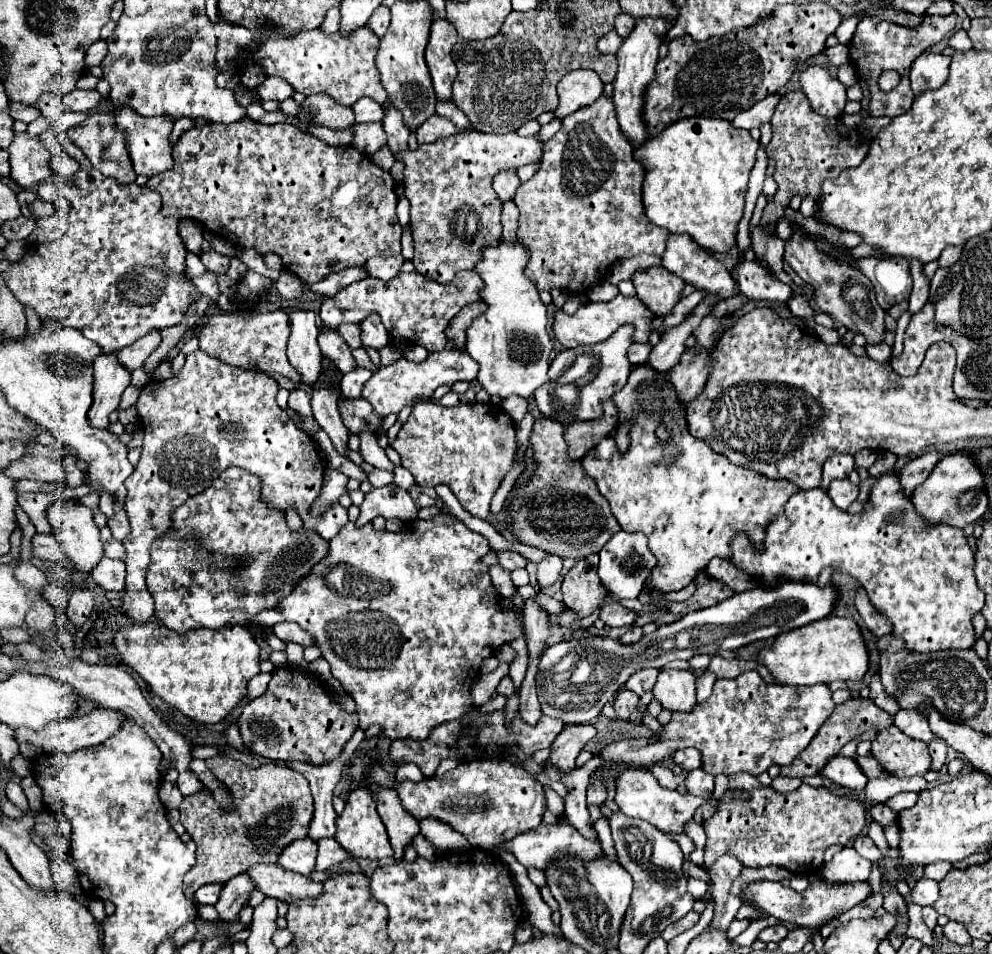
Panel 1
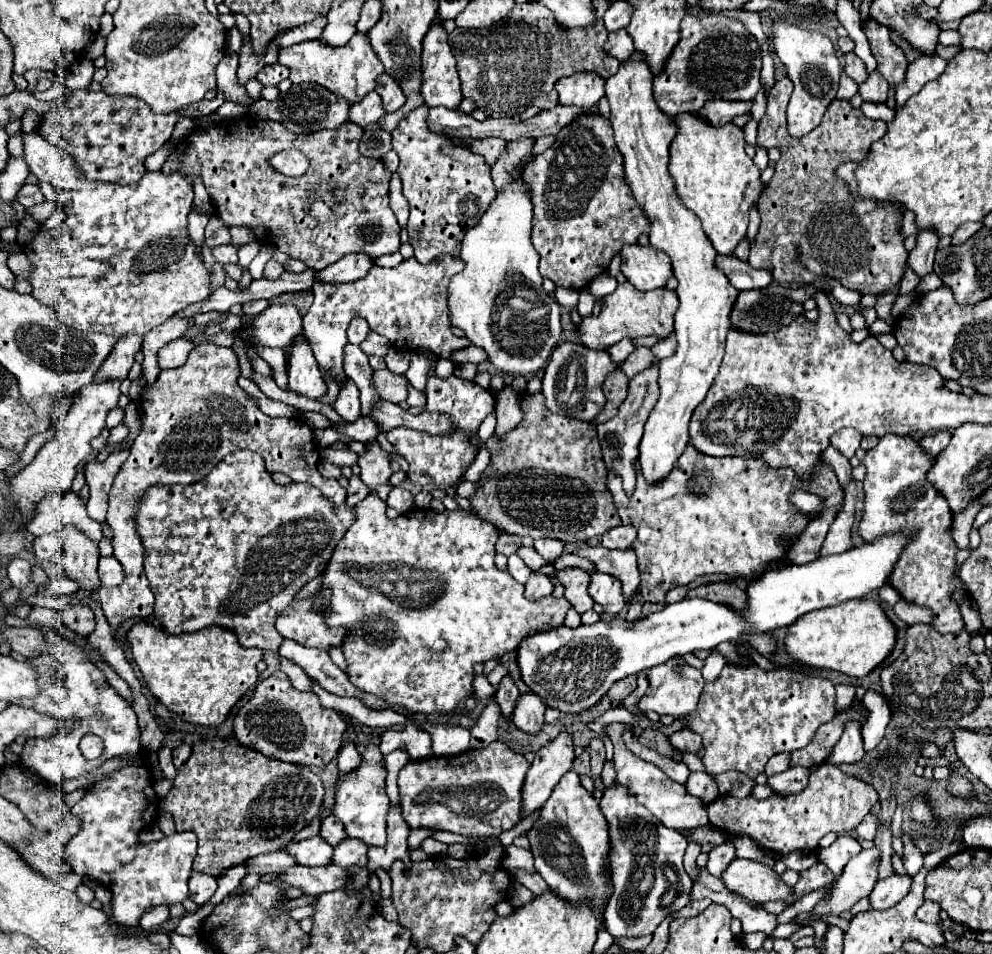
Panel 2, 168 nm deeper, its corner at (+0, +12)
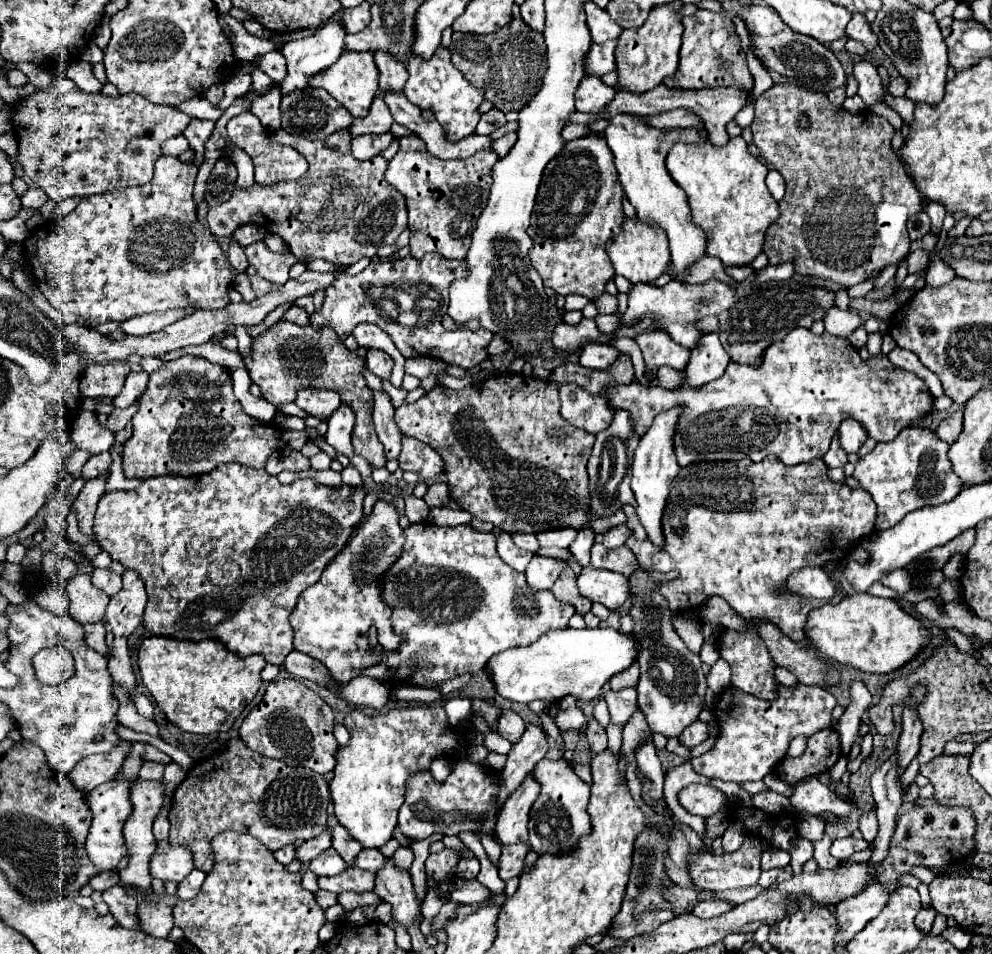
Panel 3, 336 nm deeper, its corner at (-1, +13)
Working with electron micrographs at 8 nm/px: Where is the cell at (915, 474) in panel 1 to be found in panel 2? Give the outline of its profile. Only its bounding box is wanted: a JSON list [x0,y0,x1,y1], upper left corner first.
[921,431,951,457]

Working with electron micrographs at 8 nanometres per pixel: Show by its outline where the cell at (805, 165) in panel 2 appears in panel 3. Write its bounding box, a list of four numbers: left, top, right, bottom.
[750,84,922,288]

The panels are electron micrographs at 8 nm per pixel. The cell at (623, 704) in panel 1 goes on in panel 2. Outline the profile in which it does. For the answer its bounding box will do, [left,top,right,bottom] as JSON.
[607,675,637,701]

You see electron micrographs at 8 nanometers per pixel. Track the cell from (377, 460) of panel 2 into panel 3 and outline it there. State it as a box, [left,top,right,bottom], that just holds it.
[244,322,388,468]

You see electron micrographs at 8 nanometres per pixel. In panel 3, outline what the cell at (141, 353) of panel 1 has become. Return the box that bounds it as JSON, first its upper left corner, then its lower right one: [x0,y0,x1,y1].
[80,362,132,398]

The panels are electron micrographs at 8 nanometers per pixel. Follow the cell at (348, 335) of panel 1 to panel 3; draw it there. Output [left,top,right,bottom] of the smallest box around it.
[352,324,406,388]

